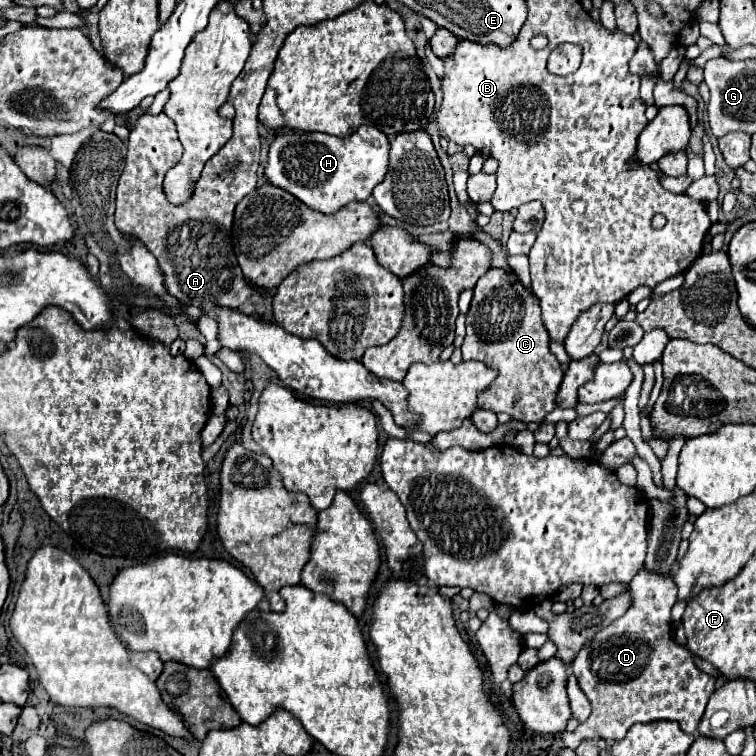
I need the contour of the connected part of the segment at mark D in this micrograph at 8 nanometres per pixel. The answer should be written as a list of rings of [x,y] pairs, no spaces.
[[[642,568],[630,580],[628,592],[632,604],[626,614],[598,632],[572,662],[572,672],[592,704],[592,714],[574,732],[560,734],[566,748],[576,750],[584,738],[620,740],[632,724],[654,720],[676,720],[686,734],[696,734],[706,702],[716,690],[716,680],[702,672],[672,636],[670,608],[678,600],[672,576]]]

